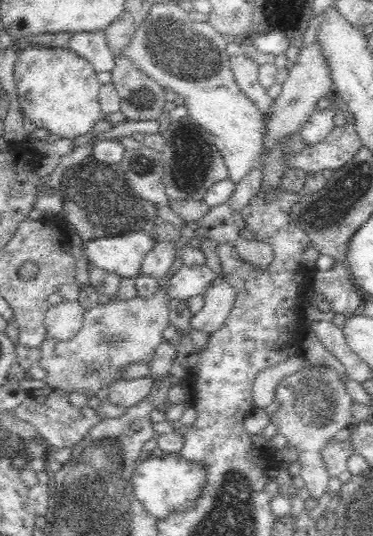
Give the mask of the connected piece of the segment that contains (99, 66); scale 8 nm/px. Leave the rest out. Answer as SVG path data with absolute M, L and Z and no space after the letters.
M104 31L72 33L68 49L83 56L96 72L112 72L116 56L106 43Z

